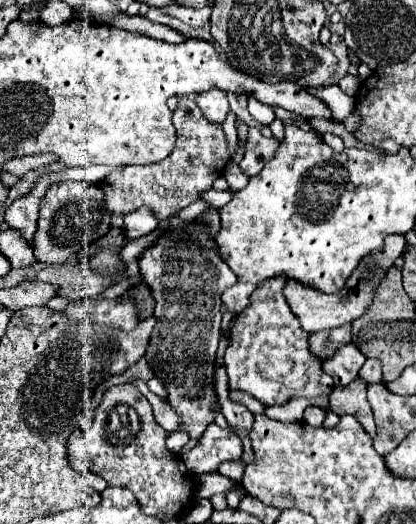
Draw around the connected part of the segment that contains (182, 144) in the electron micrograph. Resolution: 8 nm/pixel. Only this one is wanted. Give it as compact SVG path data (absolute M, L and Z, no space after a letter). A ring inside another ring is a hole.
M179 100L177 110L173 112L173 124L177 128L177 144L165 160L147 166L117 168L101 182L111 214L129 214L141 206L147 206L155 212L157 220L167 220L185 206L197 202L199 194L209 190L213 180L223 174L231 158L227 138L217 124L211 124L203 118L203 112L195 100Z

